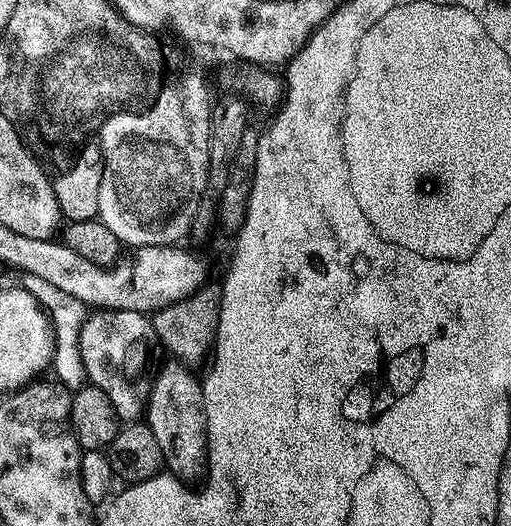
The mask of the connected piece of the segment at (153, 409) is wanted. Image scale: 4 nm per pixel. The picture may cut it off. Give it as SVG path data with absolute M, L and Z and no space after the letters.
M170 361L167 364L163 371L161 368L154 376L154 384L146 402L144 422L155 434L156 442L160 445L165 470L183 481L201 480L206 470L206 418L204 417L202 384L199 376L194 376L195 372L188 369L186 364L177 361Z

